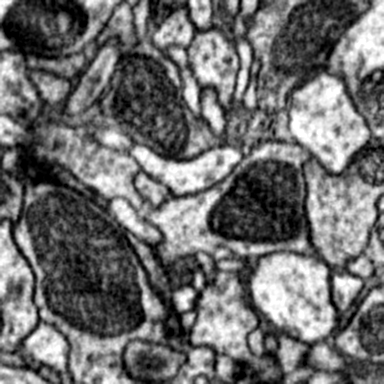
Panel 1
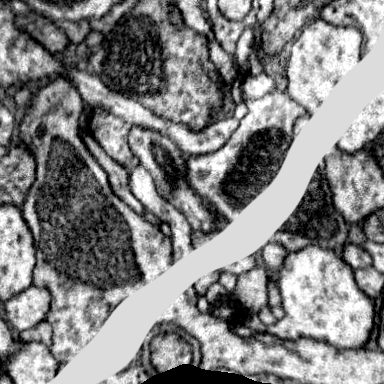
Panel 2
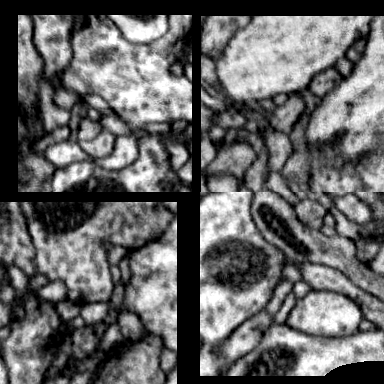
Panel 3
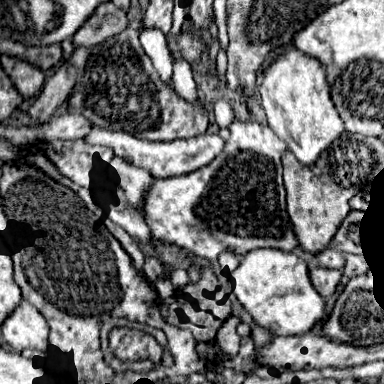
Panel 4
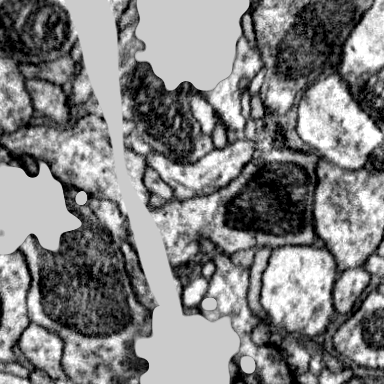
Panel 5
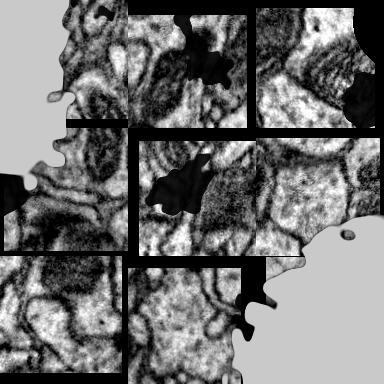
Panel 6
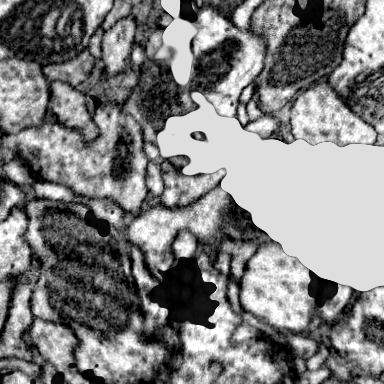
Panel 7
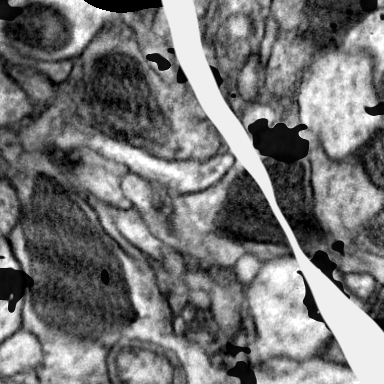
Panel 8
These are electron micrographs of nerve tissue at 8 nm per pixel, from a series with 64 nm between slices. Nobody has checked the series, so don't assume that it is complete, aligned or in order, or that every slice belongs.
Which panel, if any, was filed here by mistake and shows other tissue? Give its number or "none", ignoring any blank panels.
3

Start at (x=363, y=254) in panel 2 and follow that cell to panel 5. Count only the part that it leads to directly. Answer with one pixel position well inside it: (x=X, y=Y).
(x=376, y=266)

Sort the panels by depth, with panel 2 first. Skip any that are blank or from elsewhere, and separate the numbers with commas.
2, 8, 4, 1, 5, 7, 6

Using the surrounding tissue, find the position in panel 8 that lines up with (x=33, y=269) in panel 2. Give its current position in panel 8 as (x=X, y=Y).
(x=20, y=314)

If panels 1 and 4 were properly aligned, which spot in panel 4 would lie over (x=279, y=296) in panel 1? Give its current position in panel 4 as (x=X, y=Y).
(x=255, y=288)

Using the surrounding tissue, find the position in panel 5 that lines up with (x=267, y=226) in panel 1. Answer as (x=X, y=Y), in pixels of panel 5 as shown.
(x=282, y=221)

